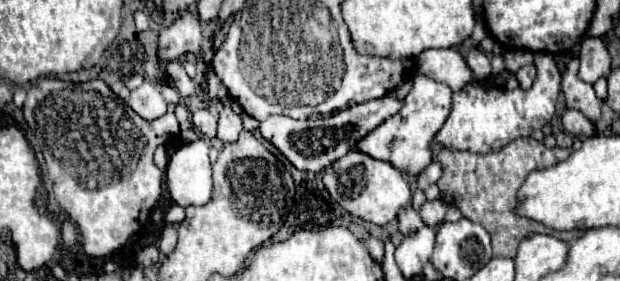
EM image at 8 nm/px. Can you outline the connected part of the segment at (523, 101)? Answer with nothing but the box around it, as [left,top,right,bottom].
[434,52,560,154]

